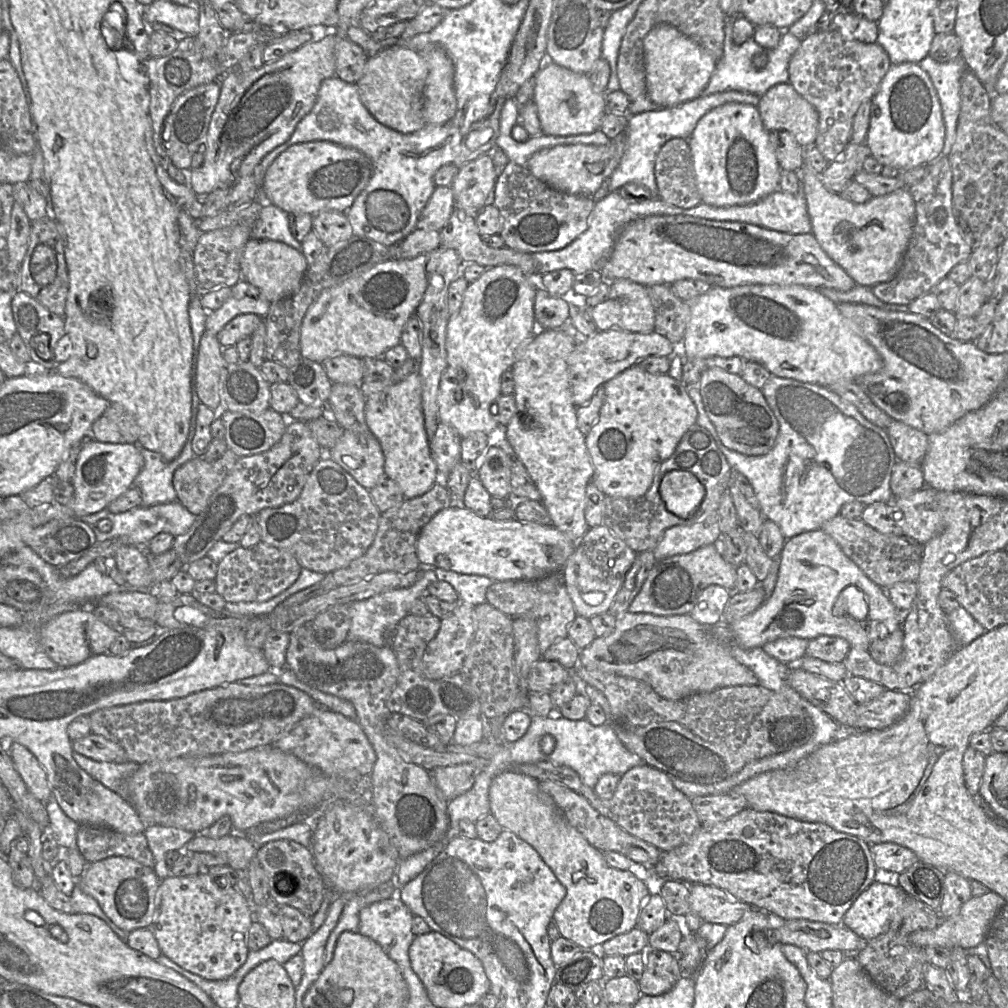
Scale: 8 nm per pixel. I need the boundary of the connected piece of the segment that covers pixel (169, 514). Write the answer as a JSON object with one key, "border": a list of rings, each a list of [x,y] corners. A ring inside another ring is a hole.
{"border":[[[174,501],[149,507],[139,506],[126,512],[117,514],[114,514],[105,508],[97,513],[85,515],[77,519],[91,526],[96,534],[96,539],[98,542],[118,539],[125,545],[134,545],[138,548],[143,548],[144,546],[147,546],[153,537],[160,533],[169,533],[174,537],[185,534],[193,525],[196,516],[192,514],[186,507],[184,507],[179,501]],[[101,519],[111,521],[112,529],[110,532],[104,533],[99,530],[97,523]]]}

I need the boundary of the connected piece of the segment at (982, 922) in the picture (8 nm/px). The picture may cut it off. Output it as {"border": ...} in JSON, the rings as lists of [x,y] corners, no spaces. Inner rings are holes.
{"border":[[[993,891],[981,896],[972,896],[955,915],[942,919],[934,929],[912,932],[909,941],[920,947],[943,946],[948,949],[954,947],[972,949],[985,941],[992,921],[1005,904],[1006,901]]]}

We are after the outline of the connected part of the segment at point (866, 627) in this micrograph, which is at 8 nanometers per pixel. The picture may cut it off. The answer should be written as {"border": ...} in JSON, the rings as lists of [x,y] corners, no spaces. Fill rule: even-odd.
{"border":[[[822,529],[787,539],[779,561],[778,578],[772,594],[753,613],[730,625],[735,640],[742,647],[763,647],[768,642],[790,636],[811,640],[828,635],[845,639],[851,647],[867,649],[872,641],[902,628],[905,613],[896,609],[886,590],[869,579]],[[848,586],[857,587],[865,595],[868,612],[864,619],[833,615],[837,598]]]}

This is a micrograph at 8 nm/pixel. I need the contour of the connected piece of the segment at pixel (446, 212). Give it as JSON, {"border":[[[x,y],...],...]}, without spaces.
{"border":[[[436,186],[421,211],[417,226],[426,230],[440,231],[454,209],[454,196],[450,186]]]}

